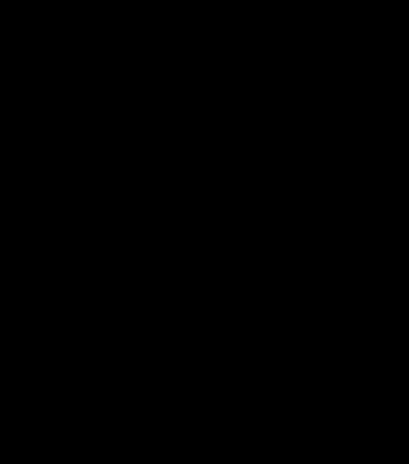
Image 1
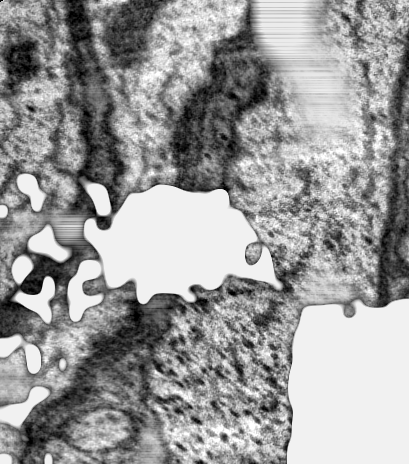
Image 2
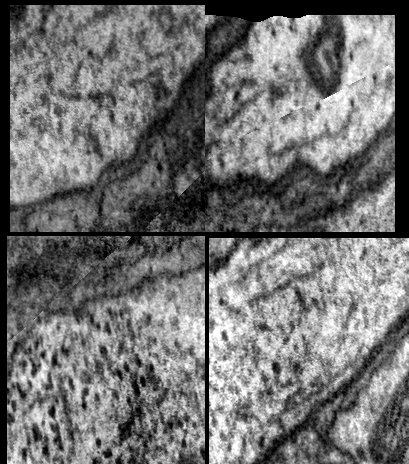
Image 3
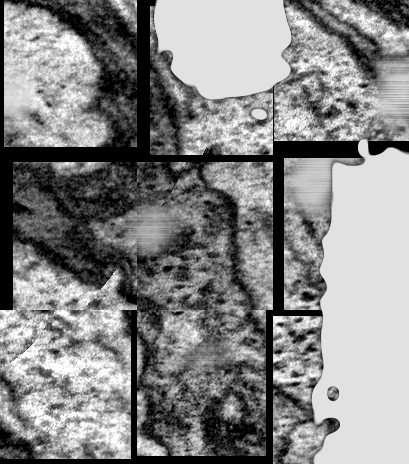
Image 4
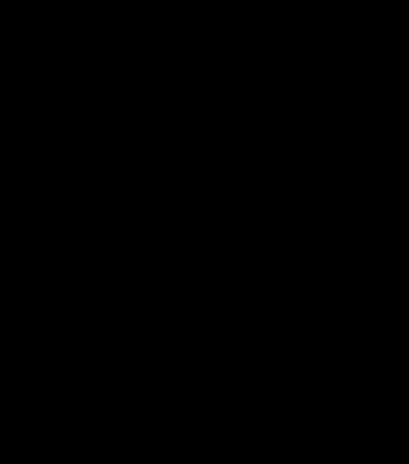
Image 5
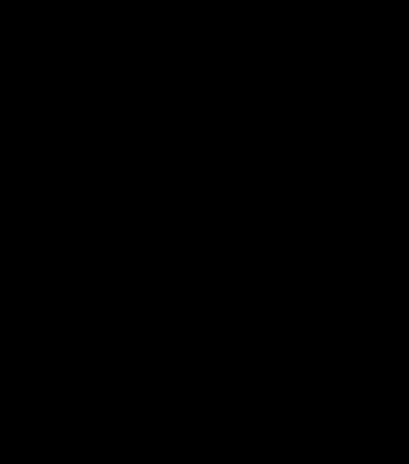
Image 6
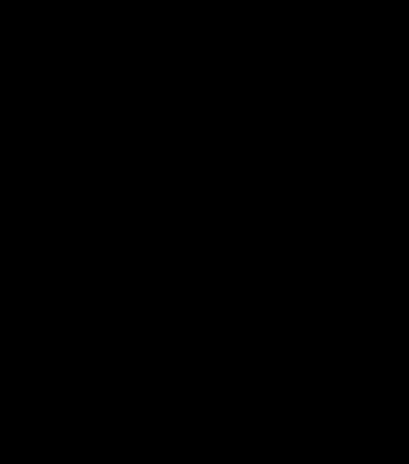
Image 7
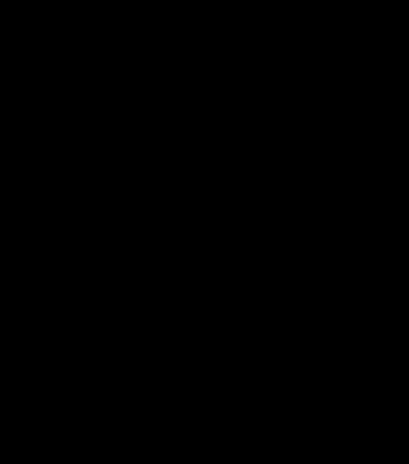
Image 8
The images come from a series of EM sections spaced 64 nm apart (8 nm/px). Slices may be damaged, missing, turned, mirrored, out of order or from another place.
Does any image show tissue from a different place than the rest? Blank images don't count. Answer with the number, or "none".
none

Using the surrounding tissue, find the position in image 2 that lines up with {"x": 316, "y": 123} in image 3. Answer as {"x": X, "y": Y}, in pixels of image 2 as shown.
{"x": 194, "y": 2}

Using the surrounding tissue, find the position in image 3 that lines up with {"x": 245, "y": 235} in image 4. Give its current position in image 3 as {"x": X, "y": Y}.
{"x": 183, "y": 273}

